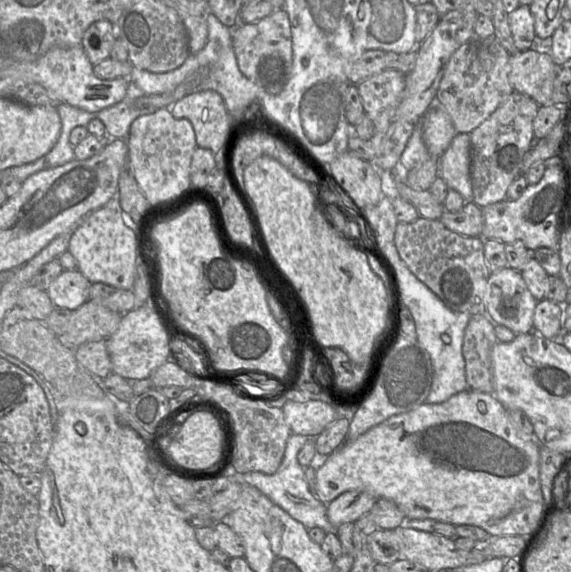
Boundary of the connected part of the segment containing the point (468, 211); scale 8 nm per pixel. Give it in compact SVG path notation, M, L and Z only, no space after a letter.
M466 202L457 212L444 210L439 219L444 226L460 235L468 237L481 237L484 224L482 208L473 202Z

